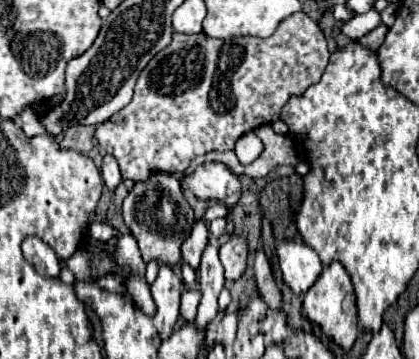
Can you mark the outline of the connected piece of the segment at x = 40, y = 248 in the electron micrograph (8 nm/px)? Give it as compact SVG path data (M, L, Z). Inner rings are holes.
M35 235L27 237L23 241L21 249L23 249L25 259L35 267L35 271L39 275L43 275L43 277L57 277L59 275L61 263L59 263L55 251L47 243L43 243L39 237L35 237Z

